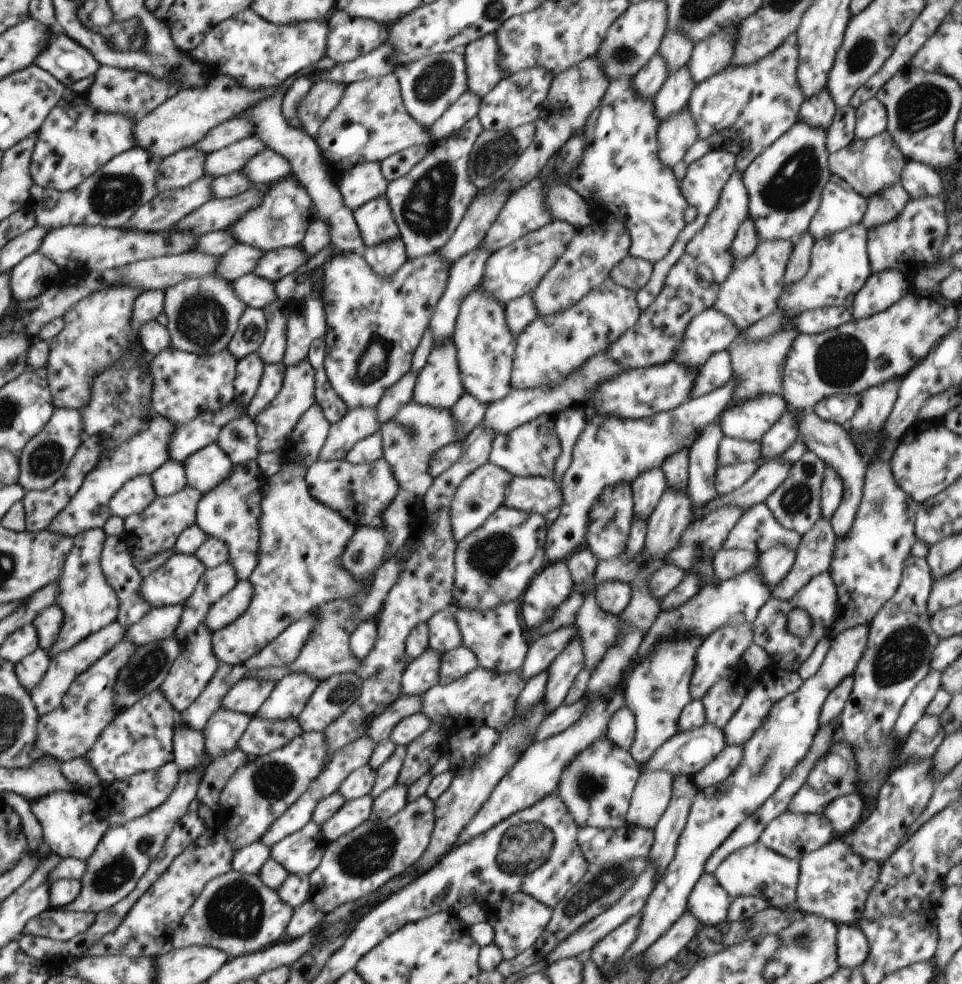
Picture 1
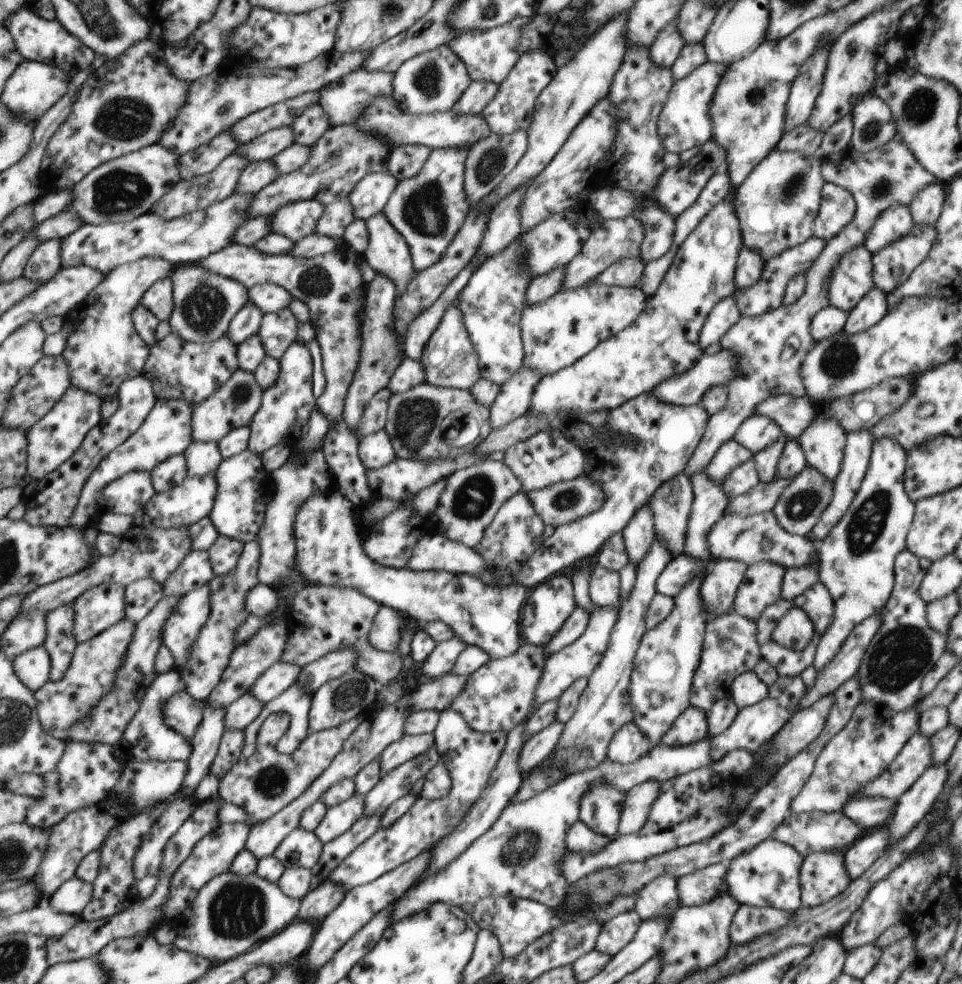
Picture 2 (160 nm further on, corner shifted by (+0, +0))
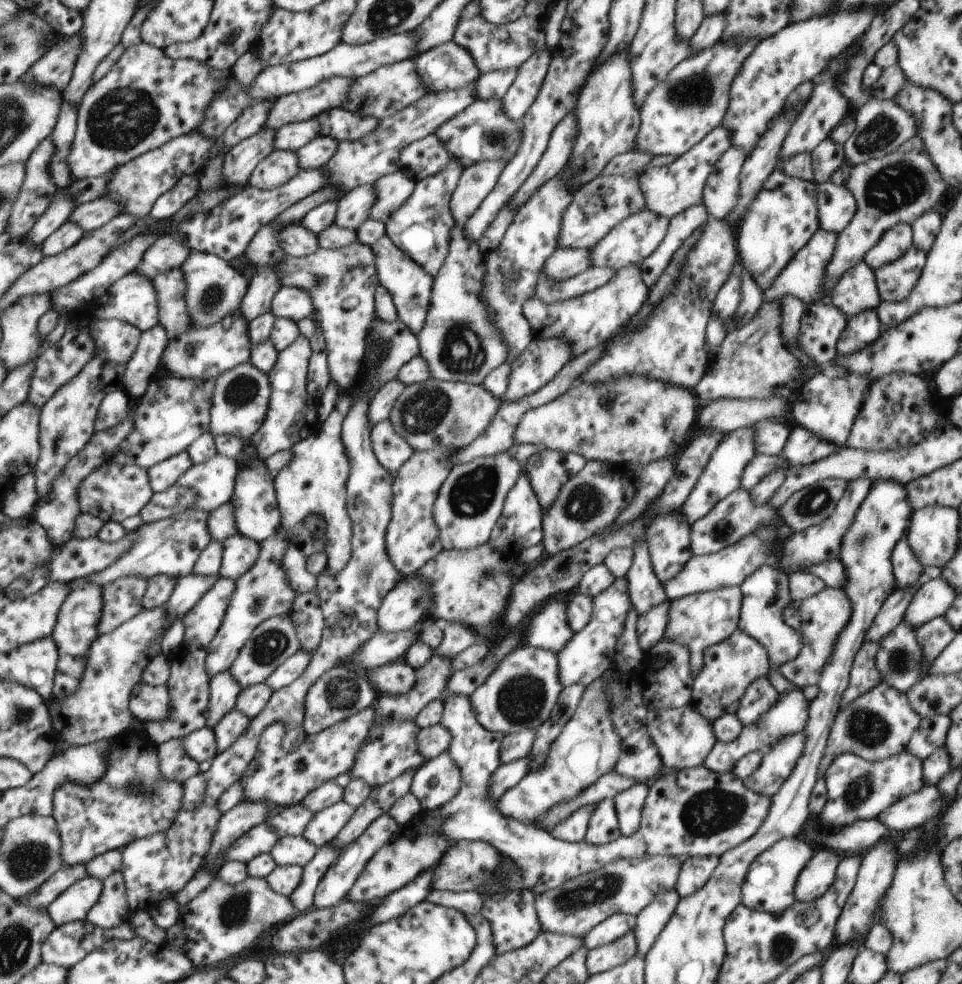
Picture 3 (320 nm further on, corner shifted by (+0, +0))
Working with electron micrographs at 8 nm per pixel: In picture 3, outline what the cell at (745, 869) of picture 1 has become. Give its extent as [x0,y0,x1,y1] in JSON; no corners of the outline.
[741,838,816,913]

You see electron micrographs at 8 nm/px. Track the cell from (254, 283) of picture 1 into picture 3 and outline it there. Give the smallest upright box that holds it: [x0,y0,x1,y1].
[271,286,320,332]

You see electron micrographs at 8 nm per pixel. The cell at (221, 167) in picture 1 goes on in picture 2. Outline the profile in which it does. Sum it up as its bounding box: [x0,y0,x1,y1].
[238,126,296,162]

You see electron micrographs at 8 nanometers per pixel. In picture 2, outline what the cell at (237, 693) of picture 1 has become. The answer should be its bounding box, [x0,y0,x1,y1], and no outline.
[248,661,301,704]

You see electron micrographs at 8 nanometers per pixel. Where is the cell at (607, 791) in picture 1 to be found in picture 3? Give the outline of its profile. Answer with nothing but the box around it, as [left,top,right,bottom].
[584,799,622,845]

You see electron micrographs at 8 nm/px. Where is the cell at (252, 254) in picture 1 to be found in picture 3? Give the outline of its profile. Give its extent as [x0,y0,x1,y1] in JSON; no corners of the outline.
[280,223,320,257]

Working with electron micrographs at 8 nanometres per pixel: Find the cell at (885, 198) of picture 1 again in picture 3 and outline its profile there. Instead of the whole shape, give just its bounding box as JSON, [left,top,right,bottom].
[864,223,913,271]

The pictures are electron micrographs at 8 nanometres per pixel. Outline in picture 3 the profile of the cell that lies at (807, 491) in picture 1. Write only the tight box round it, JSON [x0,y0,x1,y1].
[778,479,848,532]

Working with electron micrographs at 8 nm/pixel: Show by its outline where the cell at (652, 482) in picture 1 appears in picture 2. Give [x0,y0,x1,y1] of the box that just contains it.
[621,504,656,568]

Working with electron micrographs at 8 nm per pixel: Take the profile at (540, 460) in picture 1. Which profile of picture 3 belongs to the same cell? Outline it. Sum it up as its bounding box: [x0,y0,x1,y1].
[524,449,586,516]

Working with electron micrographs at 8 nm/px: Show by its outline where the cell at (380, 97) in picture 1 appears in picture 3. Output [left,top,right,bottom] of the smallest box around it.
[434,99,523,168]

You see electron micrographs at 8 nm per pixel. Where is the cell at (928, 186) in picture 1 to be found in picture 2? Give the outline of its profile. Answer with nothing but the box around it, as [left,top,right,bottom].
[908,182,946,227]

